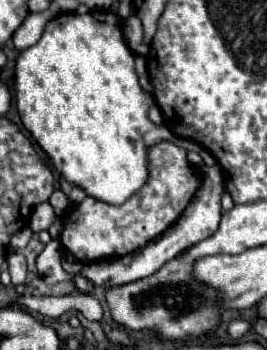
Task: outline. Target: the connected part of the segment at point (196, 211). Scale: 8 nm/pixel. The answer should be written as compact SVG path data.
M218 164L202 166L202 186L194 194L192 202L186 206L182 216L162 236L158 236L158 240L150 242L146 248L142 248L138 252L132 252L132 256L122 256L118 260L102 260L102 262L94 262L94 264L84 264L80 274L86 280L90 280L92 284L98 284L98 286L120 286L120 284L128 284L128 282L152 276L154 272L158 272L158 268L162 268L162 264L176 258L180 252L192 248L194 244L212 236L218 230L220 218L222 218L222 206L220 206L222 192L224 192L222 168Z

